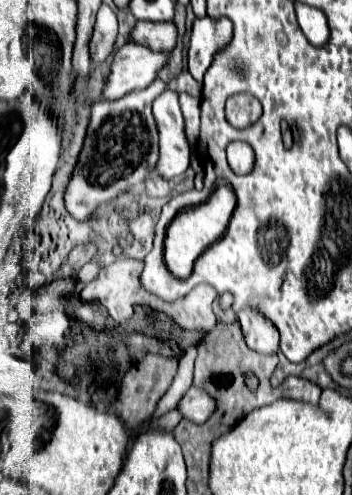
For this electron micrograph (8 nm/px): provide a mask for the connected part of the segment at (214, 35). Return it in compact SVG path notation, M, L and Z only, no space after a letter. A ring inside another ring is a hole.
M228 17L206 19L204 25L200 19L192 27L190 51L188 51L188 69L196 81L202 81L204 73L214 61L214 55L232 41L232 21Z

